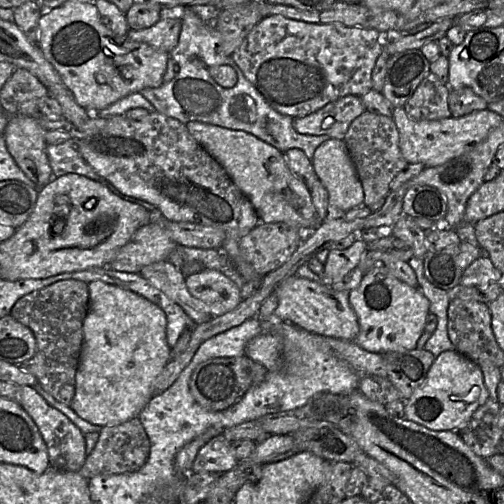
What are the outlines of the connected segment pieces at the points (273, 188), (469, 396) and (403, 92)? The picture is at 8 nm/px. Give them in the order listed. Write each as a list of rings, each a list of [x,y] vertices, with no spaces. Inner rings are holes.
[[[197,121],[188,122],[186,128],[201,147],[224,168],[236,187],[248,198],[260,222],[284,222],[296,225],[306,233],[308,233],[307,231],[317,228],[315,207],[311,199],[309,188],[288,167],[282,152],[245,131],[231,130]]]
[[[457,350],[444,351],[435,357],[425,381],[405,401],[405,417],[431,430],[458,431],[488,397],[479,365]]]
[[[409,49],[391,55],[381,93],[394,107],[403,107],[419,83],[430,73],[430,62],[420,49]]]

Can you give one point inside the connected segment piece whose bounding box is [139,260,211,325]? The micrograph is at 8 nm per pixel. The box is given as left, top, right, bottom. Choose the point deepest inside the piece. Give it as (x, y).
(162, 275)

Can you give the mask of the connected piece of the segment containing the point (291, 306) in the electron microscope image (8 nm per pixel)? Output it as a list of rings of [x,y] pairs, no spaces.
[[[296,275],[283,280],[274,290],[278,305],[272,318],[290,323],[309,333],[354,341],[359,333],[359,322],[349,302],[349,291],[335,291],[331,285],[323,285]]]

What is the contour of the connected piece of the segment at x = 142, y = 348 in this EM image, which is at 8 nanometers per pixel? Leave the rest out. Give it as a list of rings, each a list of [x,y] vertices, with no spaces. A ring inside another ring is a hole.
[[[102,281],[88,283],[89,307],[83,323],[83,343],[75,378],[75,395],[70,407],[84,420],[100,427],[118,425],[140,412],[152,398],[152,385],[171,360],[166,340],[165,313],[142,296]]]

